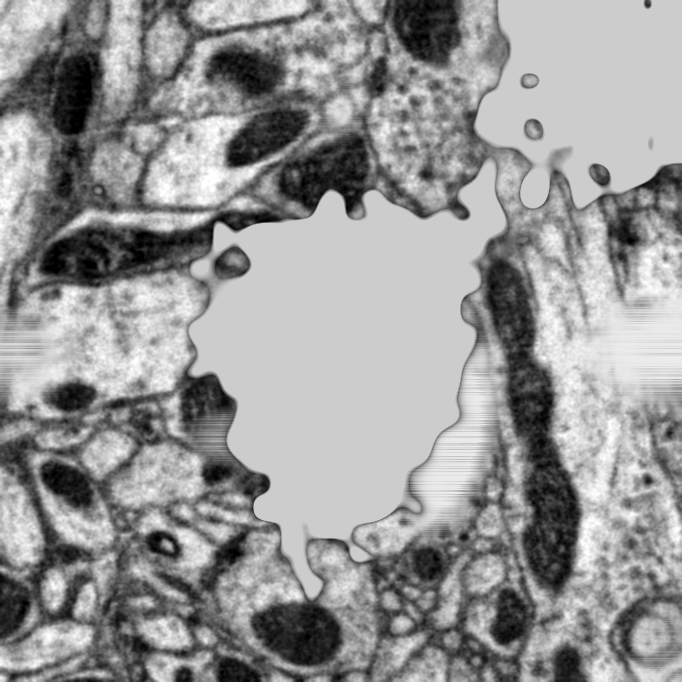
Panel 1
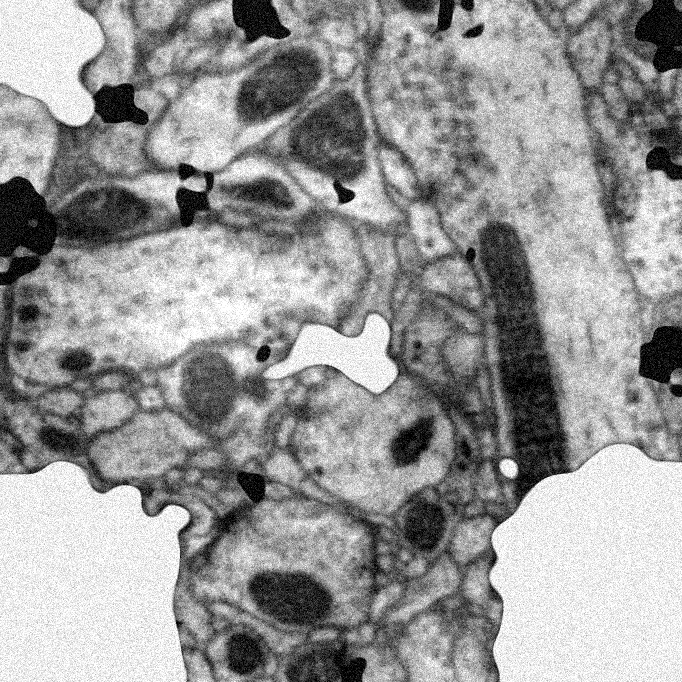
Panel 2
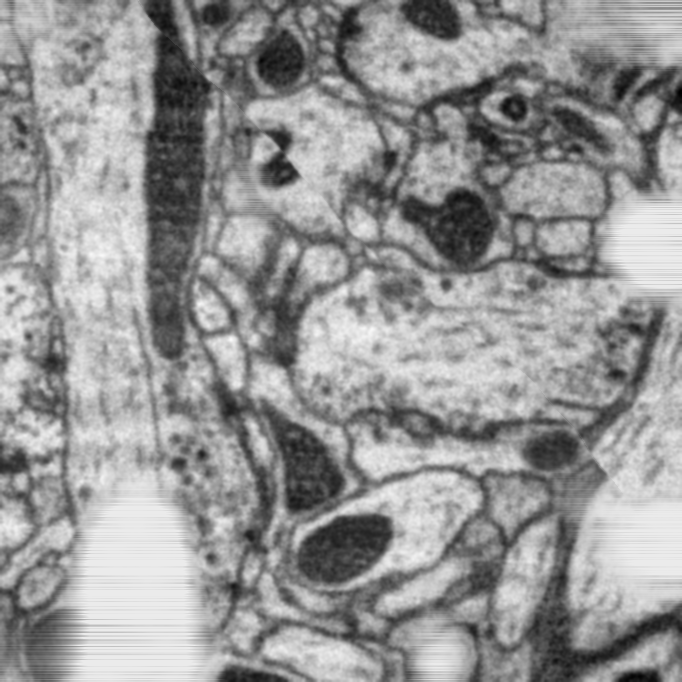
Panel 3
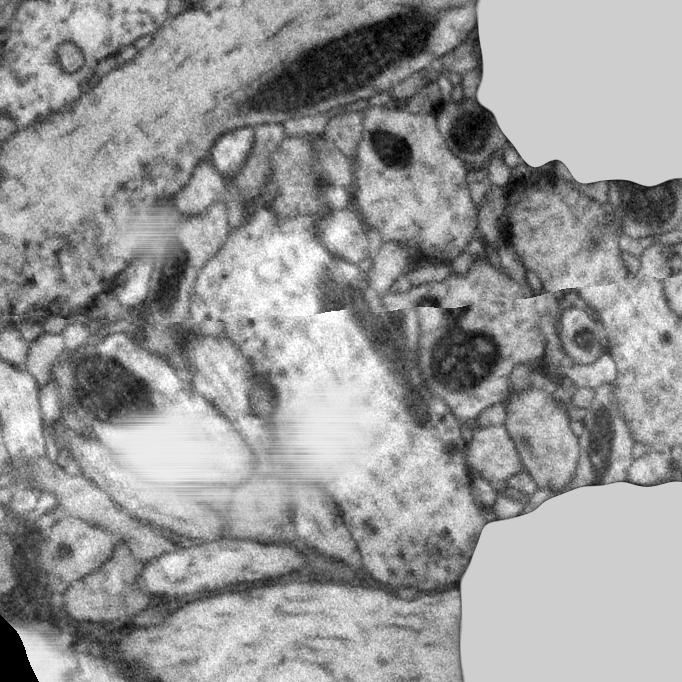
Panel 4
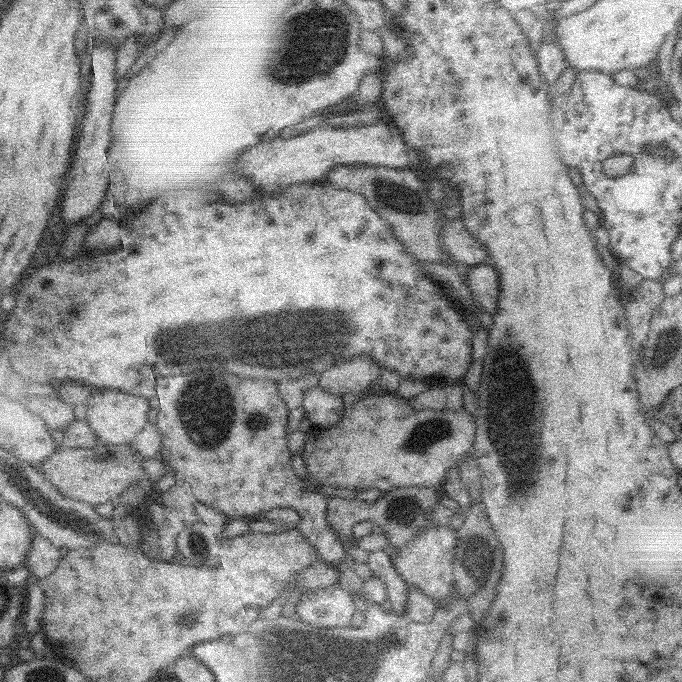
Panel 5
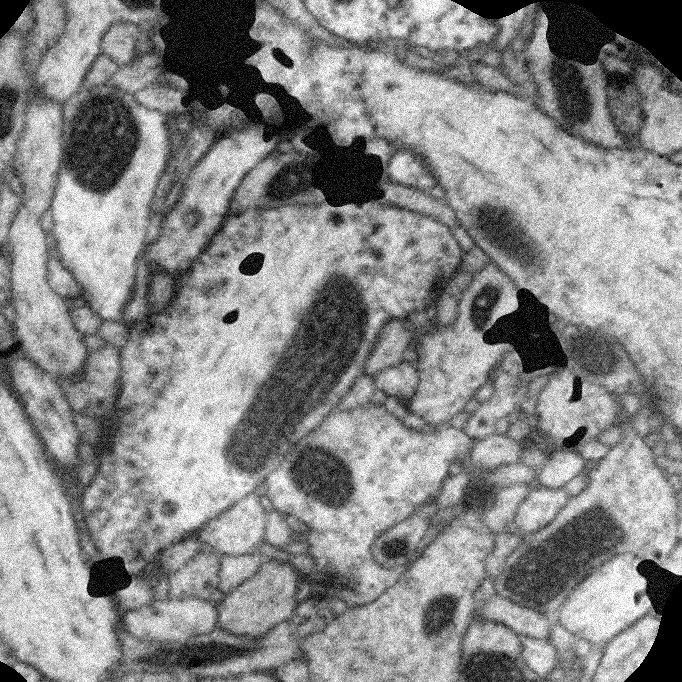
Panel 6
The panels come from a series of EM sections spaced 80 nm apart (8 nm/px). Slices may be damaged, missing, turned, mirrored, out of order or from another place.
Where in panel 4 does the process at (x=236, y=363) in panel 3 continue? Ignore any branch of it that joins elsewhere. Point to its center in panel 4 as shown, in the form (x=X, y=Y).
(x=204, y=185)

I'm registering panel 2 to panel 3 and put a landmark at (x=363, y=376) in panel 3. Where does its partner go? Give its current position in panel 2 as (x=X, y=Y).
(x=301, y=247)

